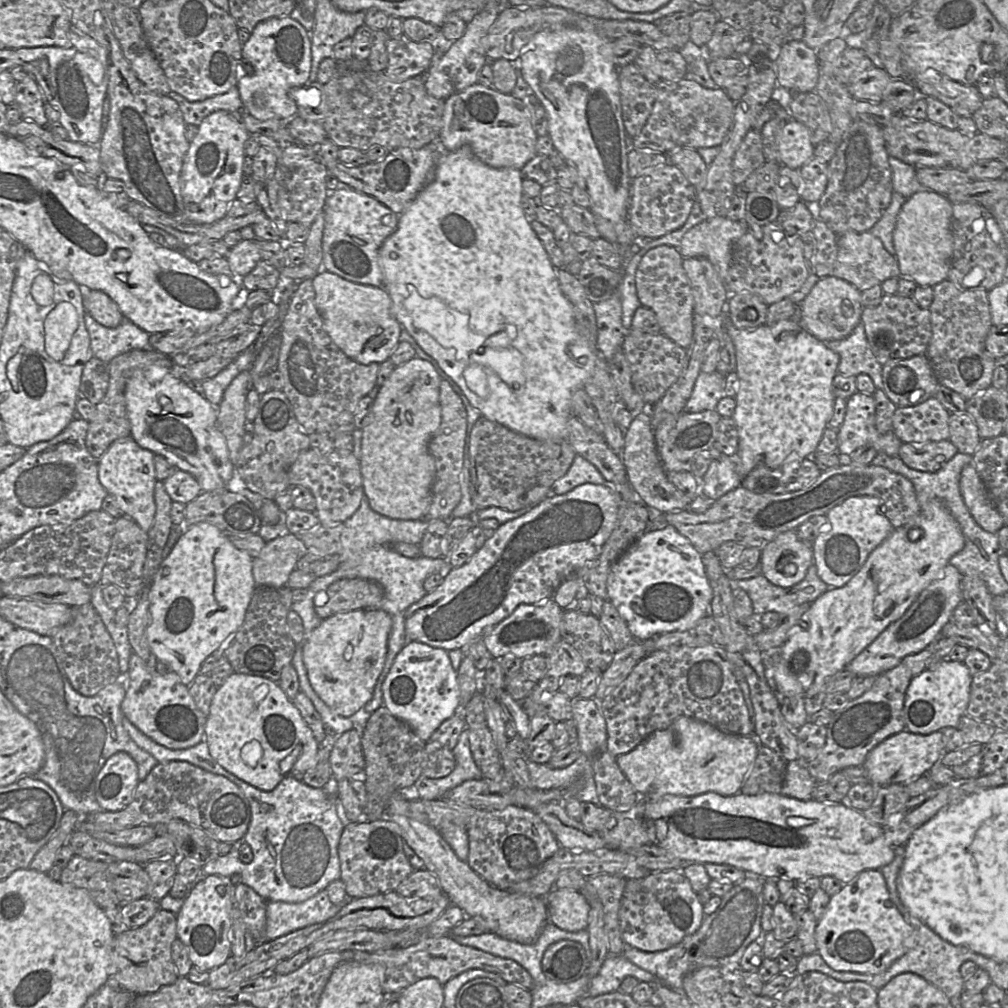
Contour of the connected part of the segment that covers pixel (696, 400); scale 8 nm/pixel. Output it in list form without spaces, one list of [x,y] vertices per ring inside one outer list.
[[[717,371],[712,373],[700,372],[684,411],[698,413],[705,410],[715,410],[719,400],[726,396],[724,391],[725,379],[726,376]]]

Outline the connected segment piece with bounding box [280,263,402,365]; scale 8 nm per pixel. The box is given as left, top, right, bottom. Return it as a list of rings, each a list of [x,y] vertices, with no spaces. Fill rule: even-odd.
[[[302,263],[296,266],[286,266],[280,270],[282,280],[312,279],[315,291],[315,306],[323,321],[324,330],[334,344],[350,359],[362,364],[382,363],[389,359],[391,353],[400,342],[401,325],[391,312],[391,299],[385,289],[348,281],[337,274],[320,269],[319,272]]]

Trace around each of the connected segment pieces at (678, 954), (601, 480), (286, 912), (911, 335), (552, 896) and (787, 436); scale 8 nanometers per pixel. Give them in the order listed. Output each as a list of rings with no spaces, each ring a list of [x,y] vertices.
[[[748,875],[742,882],[735,883],[721,898],[721,904],[716,911],[705,915],[699,929],[685,936],[678,944],[665,950],[646,952],[624,943],[623,955],[676,991],[683,991],[683,978],[699,968],[740,968],[740,960],[747,946],[755,940],[761,940],[764,934],[761,927],[763,907],[766,903],[763,896],[764,882],[763,878]]]
[[[579,454],[568,471],[550,487],[551,495],[562,495],[585,483],[610,485],[600,471]]]
[[[323,890],[302,903],[267,901],[265,942],[324,923],[333,918],[351,899],[353,898],[346,897],[339,905],[334,905],[326,890]]]
[[[884,293],[877,306],[864,307],[861,321],[864,324],[868,344],[882,366],[892,359],[905,359],[927,352],[932,336],[930,311],[921,308],[911,297]]]
[[[573,889],[553,890],[545,897],[548,921],[568,932],[578,932],[588,927],[589,904],[587,899]]]
[[[725,311],[725,331],[733,341],[736,355],[736,373],[738,375],[739,385],[736,393],[736,407],[732,418],[734,419],[739,435],[738,452],[734,457],[735,470],[738,476],[742,479],[747,476],[757,465],[763,464],[771,469],[777,468],[791,458],[806,458],[811,457],[823,435],[824,430],[833,415],[834,408],[834,393],[833,379],[837,374],[837,367],[840,356],[826,347],[820,340],[816,339],[800,324],[791,319],[781,320],[772,325],[761,325],[756,329],[737,329],[732,322],[726,317]]]

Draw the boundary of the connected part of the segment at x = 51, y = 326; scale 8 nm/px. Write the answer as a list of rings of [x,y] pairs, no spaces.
[[[69,302],[59,303],[44,322],[45,350],[54,361],[61,361],[78,327],[76,309]]]

